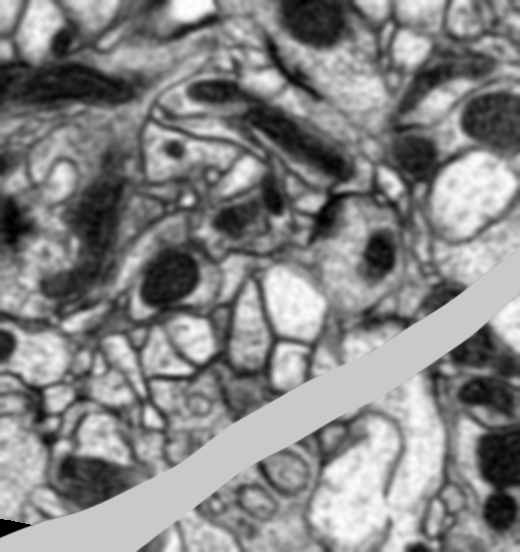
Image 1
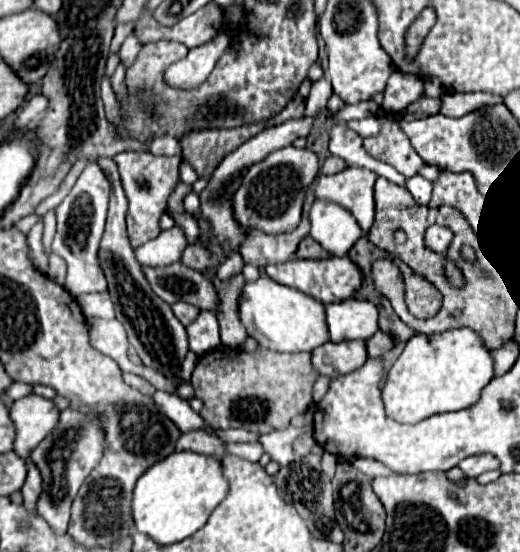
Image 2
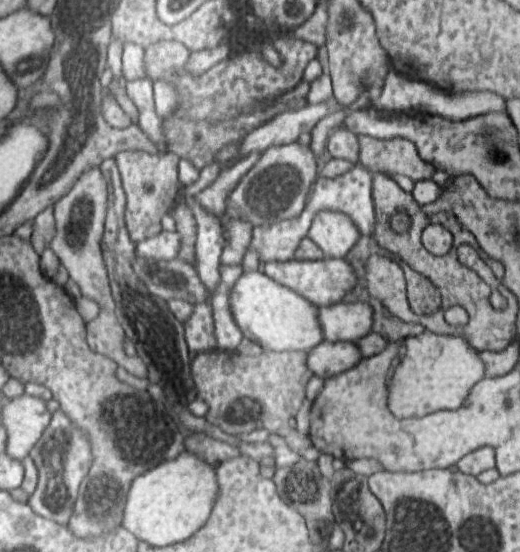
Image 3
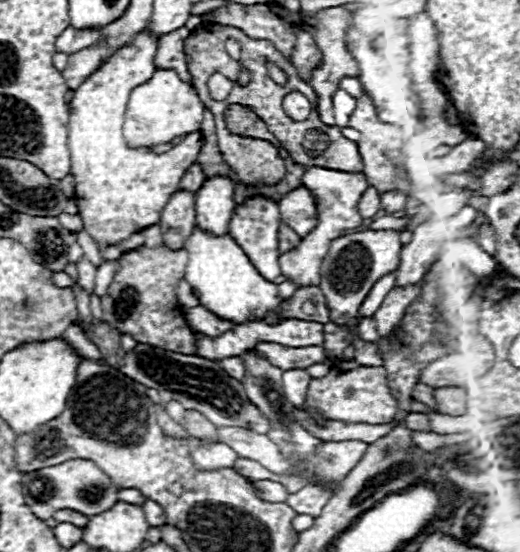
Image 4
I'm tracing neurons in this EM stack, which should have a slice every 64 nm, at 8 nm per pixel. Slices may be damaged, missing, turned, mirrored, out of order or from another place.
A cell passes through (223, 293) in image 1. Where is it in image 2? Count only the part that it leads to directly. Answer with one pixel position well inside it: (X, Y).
(259, 250)

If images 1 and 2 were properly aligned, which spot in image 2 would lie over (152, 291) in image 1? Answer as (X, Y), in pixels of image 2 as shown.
(286, 174)

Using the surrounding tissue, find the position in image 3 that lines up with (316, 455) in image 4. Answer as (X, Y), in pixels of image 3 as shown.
(87, 224)

